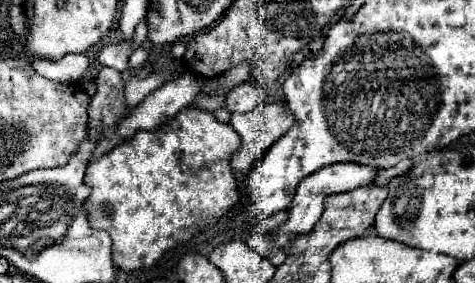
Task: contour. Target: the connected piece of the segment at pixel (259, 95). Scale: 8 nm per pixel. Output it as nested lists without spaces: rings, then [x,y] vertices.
[[[243,82],[237,84],[229,94],[225,106],[229,112],[251,112],[265,96],[265,88],[261,88],[257,82]]]

